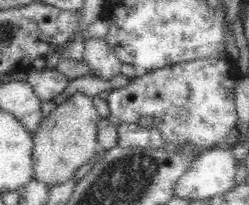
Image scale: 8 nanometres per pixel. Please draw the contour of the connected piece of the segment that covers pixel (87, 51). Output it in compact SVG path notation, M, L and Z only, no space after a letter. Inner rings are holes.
M83 32L84 42L84 62L95 72L97 78L102 80L108 80L112 76L116 76L121 72L121 64L123 63L119 58L116 57L114 49L108 45L106 36L102 38L87 38L86 32Z

